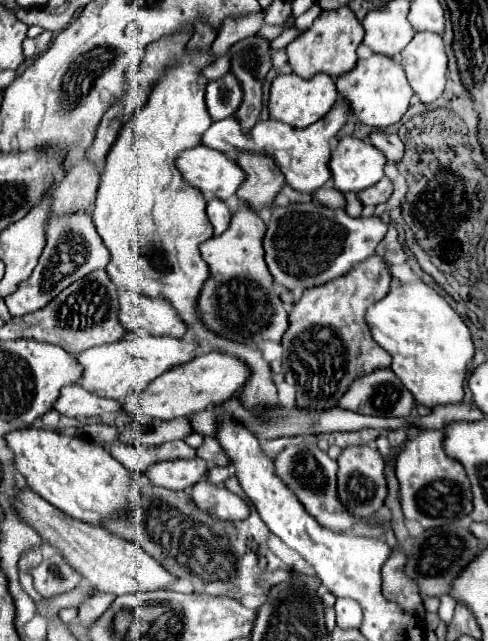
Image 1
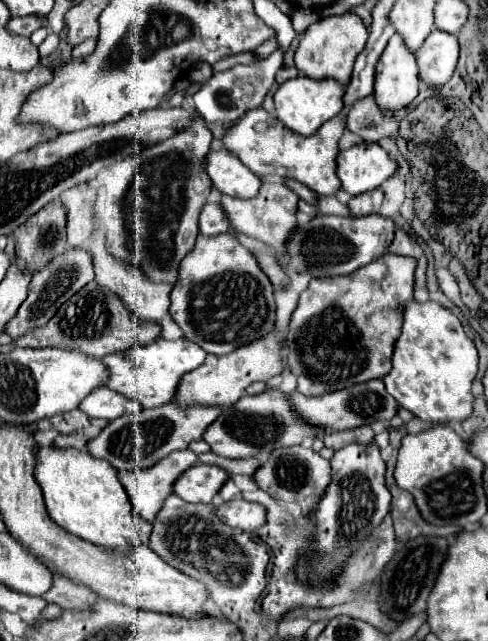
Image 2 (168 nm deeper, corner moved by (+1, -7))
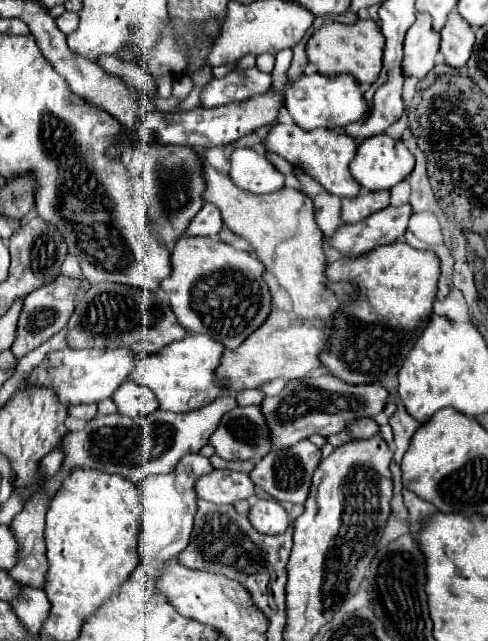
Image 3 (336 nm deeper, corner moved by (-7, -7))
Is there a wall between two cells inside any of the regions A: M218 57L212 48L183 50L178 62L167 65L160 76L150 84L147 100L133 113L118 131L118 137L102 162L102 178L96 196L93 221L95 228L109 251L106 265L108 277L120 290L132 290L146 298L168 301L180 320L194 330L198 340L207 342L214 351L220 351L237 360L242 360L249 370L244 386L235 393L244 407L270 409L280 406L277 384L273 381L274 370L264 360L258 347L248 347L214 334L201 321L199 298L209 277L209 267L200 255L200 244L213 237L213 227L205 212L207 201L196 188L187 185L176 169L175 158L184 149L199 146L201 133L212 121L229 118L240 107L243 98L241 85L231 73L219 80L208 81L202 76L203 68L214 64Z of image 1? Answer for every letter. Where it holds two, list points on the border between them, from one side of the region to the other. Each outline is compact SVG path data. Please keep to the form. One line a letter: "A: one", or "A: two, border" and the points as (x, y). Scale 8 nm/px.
A: two, border (208, 81), (205, 85), (204, 102), (208, 115), (212, 120)

